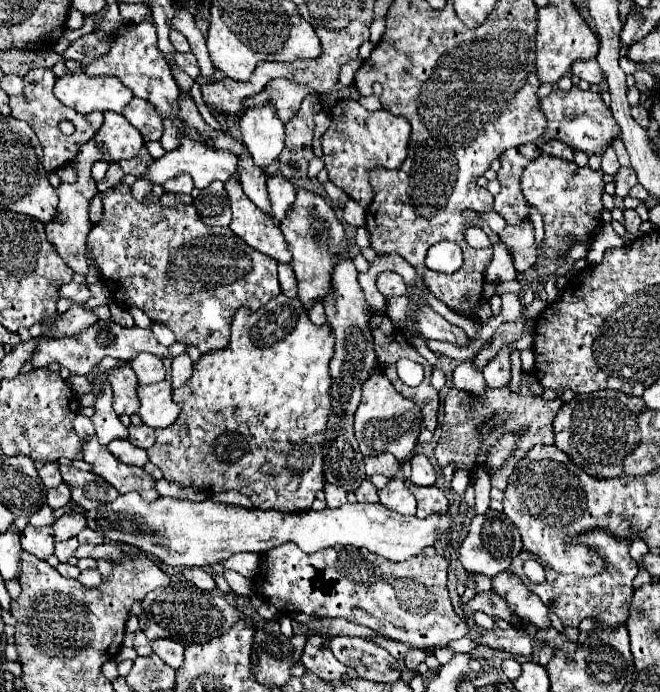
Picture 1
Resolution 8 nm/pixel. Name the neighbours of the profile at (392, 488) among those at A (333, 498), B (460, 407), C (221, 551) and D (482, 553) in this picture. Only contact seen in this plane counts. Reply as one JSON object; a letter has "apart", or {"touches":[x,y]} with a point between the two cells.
{"A":"apart","B":"apart","C":{"touches":[394,510]},"D":"apart"}

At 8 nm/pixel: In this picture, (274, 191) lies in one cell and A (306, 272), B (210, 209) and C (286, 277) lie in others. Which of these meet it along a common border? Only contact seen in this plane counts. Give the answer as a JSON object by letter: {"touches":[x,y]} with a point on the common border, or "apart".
{"A":{"touches":[290,207]},"B":"apart","C":"apart"}

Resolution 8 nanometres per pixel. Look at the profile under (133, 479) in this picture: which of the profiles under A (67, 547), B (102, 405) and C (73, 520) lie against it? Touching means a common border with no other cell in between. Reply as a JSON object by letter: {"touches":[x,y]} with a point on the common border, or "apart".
{"A":"apart","B":{"touches":[100,441]},"C":"apart"}

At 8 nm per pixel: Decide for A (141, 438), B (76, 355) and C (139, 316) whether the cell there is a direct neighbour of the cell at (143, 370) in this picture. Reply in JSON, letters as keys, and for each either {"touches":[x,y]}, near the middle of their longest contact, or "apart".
{"A":"apart","B":{"touches":[147,352]},"C":"apart"}

